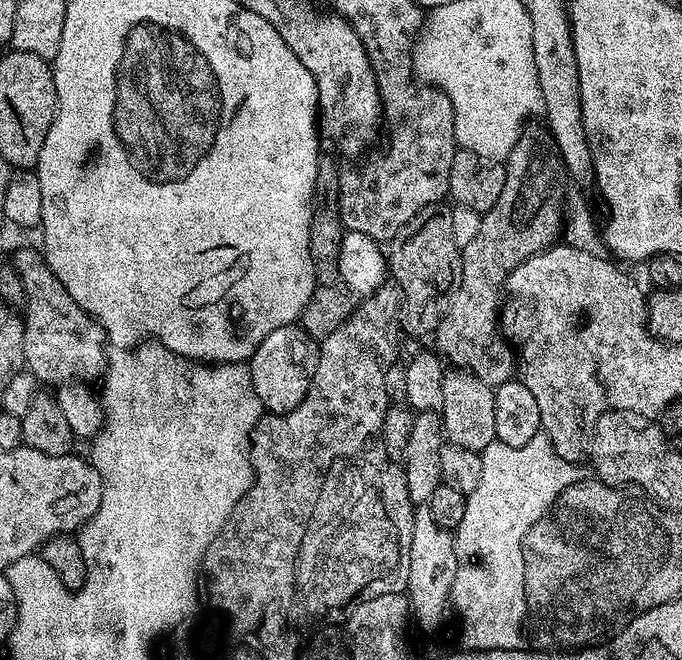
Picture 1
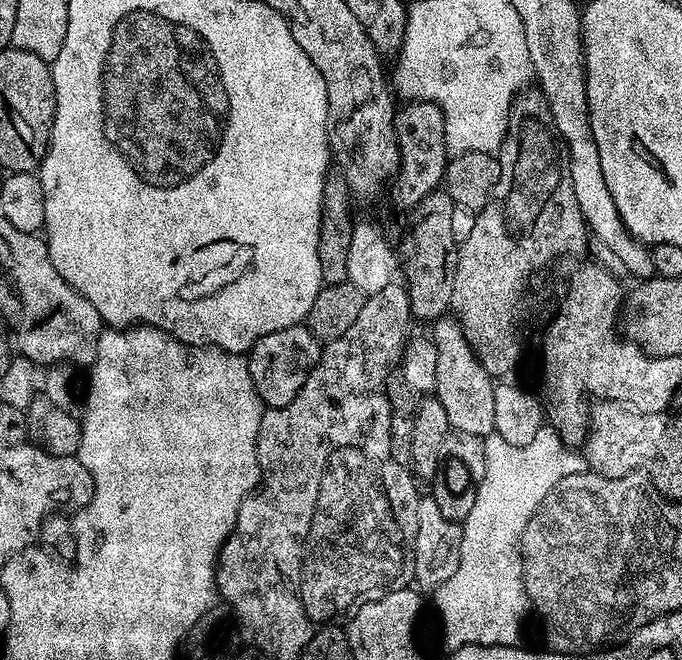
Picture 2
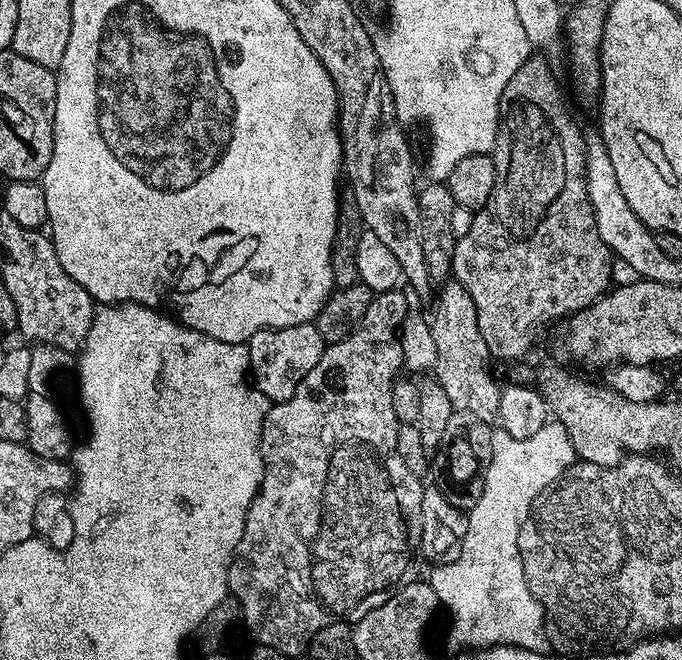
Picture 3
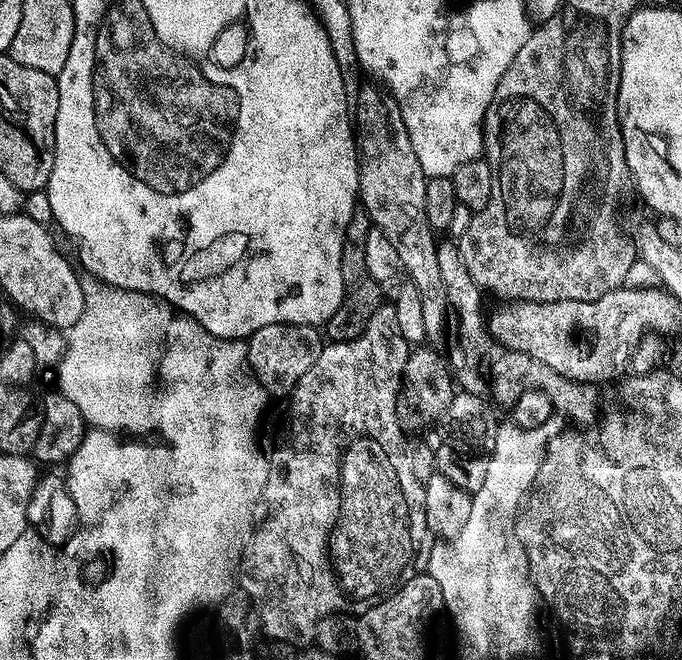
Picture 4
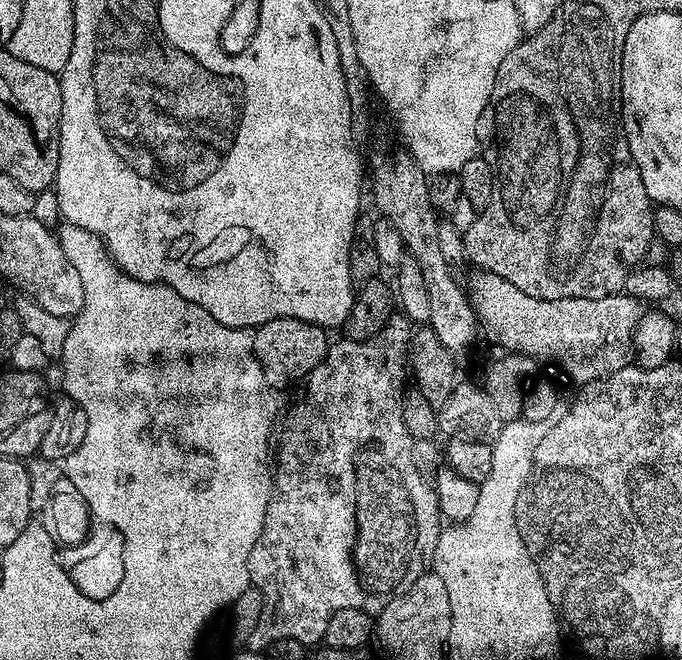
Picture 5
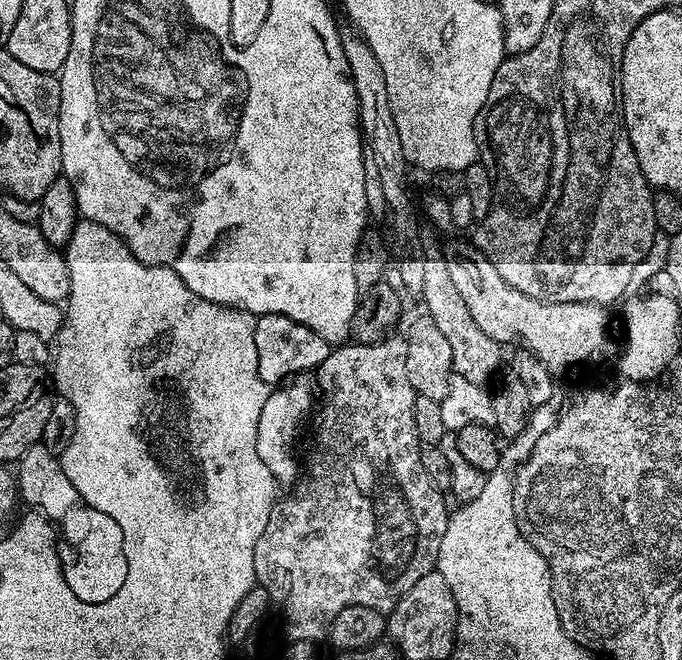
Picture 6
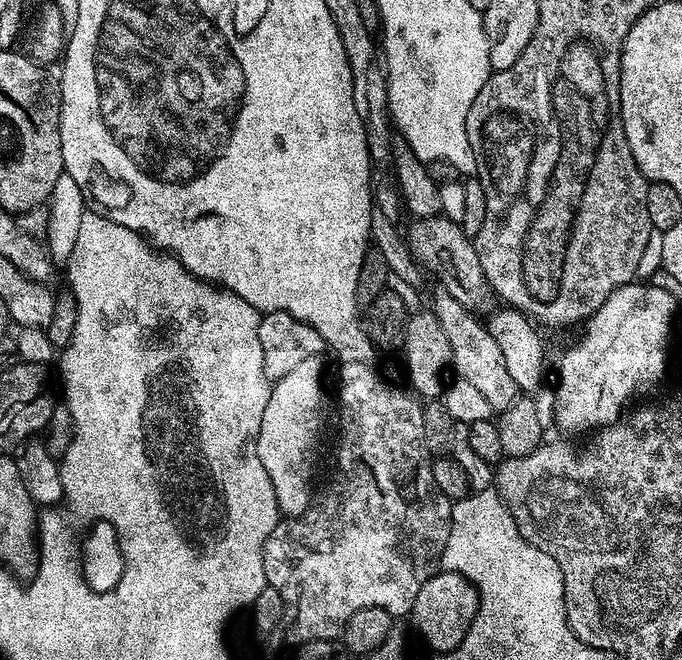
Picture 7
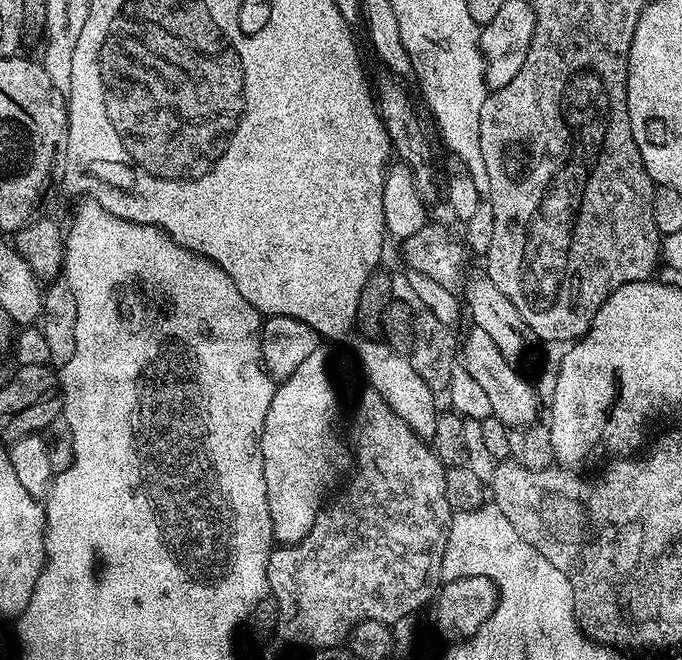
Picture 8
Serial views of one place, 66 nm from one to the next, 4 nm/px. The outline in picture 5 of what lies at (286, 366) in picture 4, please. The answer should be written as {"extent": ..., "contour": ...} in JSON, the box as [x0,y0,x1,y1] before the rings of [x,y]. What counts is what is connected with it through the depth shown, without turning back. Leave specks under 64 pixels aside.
{"extent":[254,318,330,388],"contour":[[[274,318],[270,322],[259,325],[254,332],[254,350],[256,361],[260,364],[260,369],[264,375],[264,381],[273,388],[288,388],[291,384],[299,385],[307,377],[308,373],[314,371],[324,360],[324,355],[328,353],[330,347],[329,333],[318,327],[317,324],[302,322],[298,318]]]}

